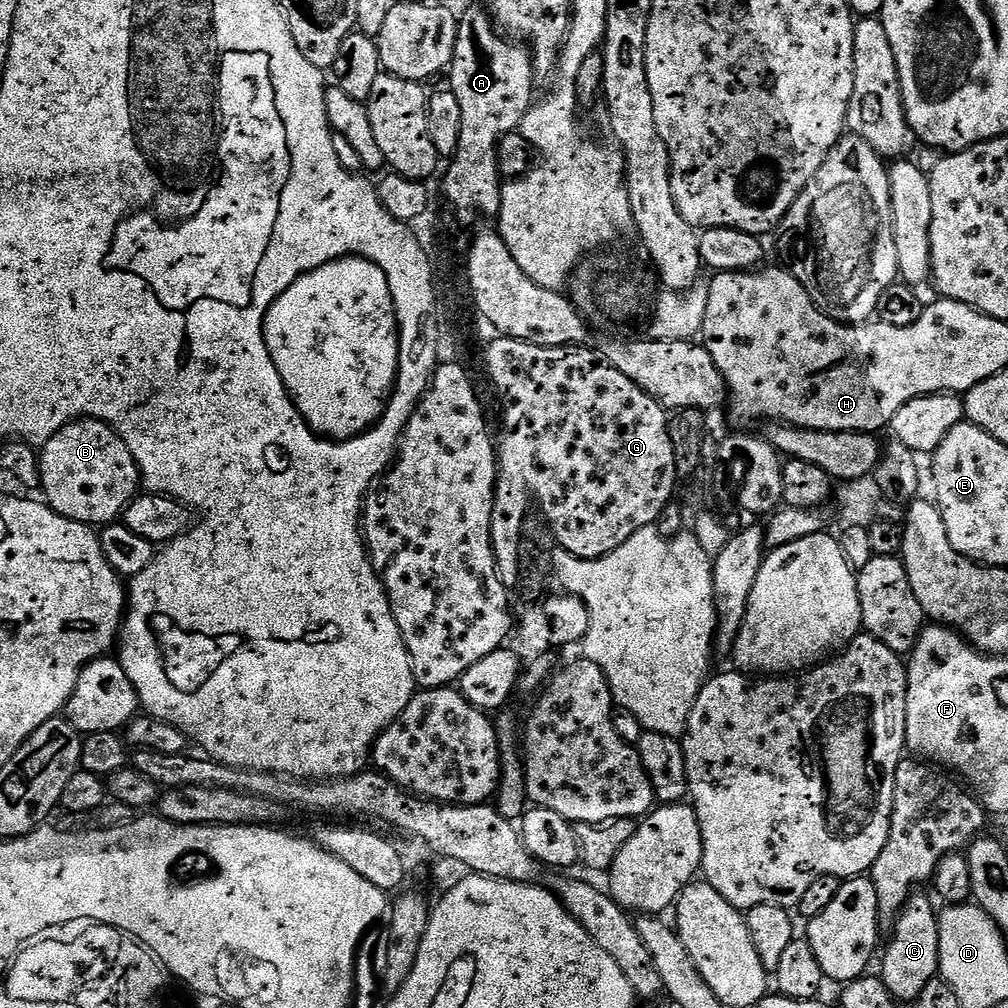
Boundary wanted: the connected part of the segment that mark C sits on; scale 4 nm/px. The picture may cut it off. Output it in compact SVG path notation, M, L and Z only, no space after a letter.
M914 894L904 903L904 911L894 921L896 929L888 940L888 949L884 952L884 965L878 969L878 975L890 990L892 999L897 1002L911 1002L926 990L926 986L932 980L937 979L940 970L940 921L938 908L935 908L926 897Z

